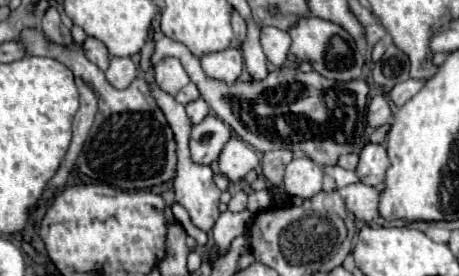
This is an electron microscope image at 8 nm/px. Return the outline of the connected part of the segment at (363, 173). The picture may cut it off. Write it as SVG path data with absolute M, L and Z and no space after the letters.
M374 143L364 145L364 149L360 151L360 163L356 169L362 183L380 187L384 181L386 169L388 169L388 157L386 157L384 145L374 145Z

